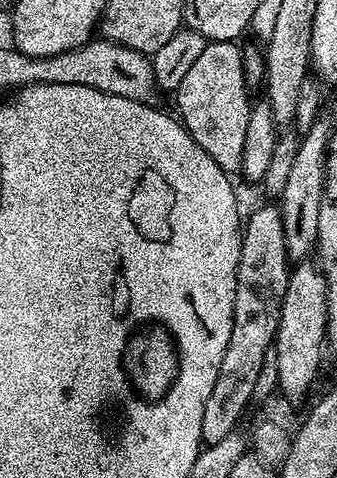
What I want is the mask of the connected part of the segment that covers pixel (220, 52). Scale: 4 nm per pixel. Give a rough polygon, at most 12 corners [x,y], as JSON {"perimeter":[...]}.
{"perimeter":[[208,42],[173,93],[187,132],[239,171],[252,100],[238,42]]}

